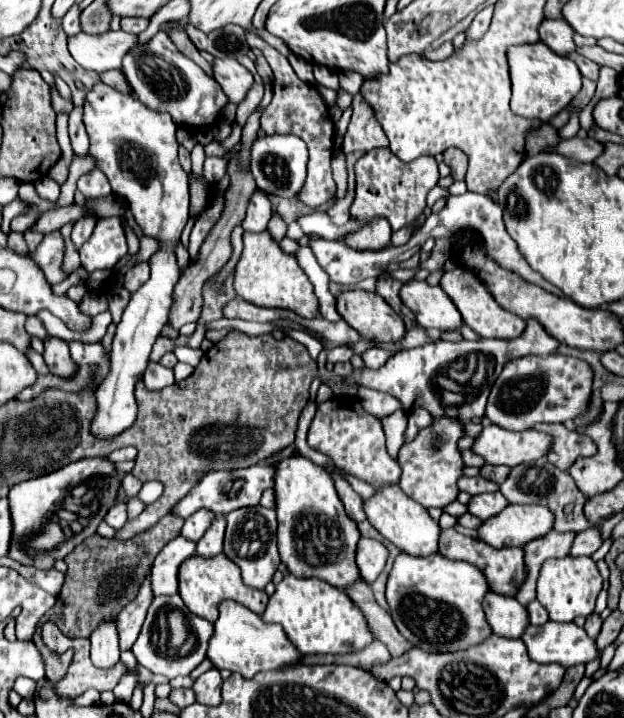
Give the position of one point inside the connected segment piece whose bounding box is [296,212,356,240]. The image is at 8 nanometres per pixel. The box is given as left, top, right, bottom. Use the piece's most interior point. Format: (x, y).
(318, 223)

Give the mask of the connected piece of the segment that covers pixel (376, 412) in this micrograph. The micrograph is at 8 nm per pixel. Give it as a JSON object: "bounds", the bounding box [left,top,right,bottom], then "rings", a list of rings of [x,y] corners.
{"bounds":[358,388,400,419],"rings":[[[358,388],[358,398],[364,406],[364,410],[368,410],[370,414],[382,419],[396,412],[400,408],[400,402],[390,396],[390,394],[382,394],[370,388]]]}

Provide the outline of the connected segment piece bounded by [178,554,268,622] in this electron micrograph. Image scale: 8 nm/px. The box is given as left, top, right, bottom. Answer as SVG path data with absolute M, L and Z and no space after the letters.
M194 554L192 558L188 558L188 562L180 564L178 582L180 582L178 594L184 600L184 604L188 606L188 610L210 622L214 622L218 618L218 604L222 600L236 600L256 614L262 614L268 604L266 592L244 586L242 578L240 578L240 568L236 564L232 564L230 558L224 554L216 554L216 558L200 558L198 554Z

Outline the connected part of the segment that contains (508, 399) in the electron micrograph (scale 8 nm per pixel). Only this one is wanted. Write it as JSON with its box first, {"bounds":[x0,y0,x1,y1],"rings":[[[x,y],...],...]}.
{"bounds":[486,354,592,430],"rings":[[[562,354],[524,356],[504,366],[492,386],[486,416],[506,430],[528,430],[536,422],[568,422],[588,406],[592,390],[592,370],[584,360]]]}

